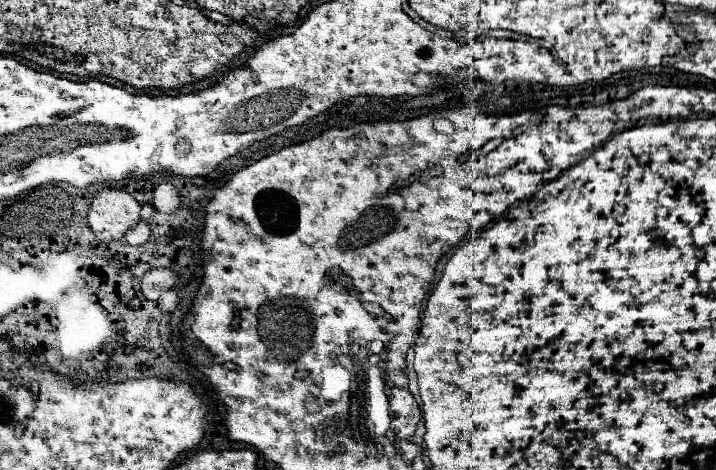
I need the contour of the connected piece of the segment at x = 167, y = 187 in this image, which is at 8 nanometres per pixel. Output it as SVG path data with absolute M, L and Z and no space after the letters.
M159 183L153 189L153 207L157 211L175 211L179 201L179 193L171 183Z

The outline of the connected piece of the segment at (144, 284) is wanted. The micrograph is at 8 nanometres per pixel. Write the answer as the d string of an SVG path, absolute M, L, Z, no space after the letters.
M151 269L141 279L141 291L149 301L157 301L159 295L171 289L177 283L177 277L167 277L167 269Z

